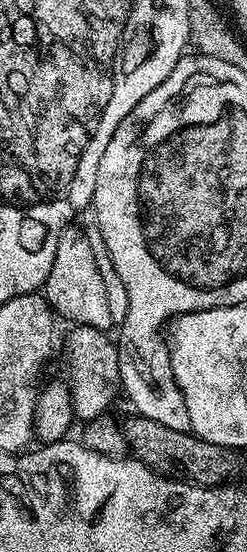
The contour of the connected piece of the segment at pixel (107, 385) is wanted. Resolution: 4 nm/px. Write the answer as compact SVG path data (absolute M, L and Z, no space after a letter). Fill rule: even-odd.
M75 325L72 330L63 345L63 361L67 364L65 380L71 389L75 416L86 423L104 416L115 396L120 396L119 347L112 338L111 341L107 338L108 334L102 329Z

